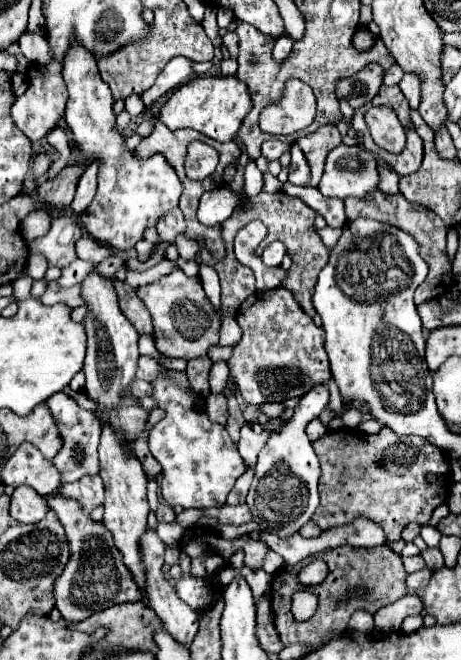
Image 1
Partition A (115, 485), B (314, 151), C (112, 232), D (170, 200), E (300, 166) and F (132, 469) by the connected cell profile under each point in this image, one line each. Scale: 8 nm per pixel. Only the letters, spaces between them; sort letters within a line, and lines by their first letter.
A F
B
C D
E

